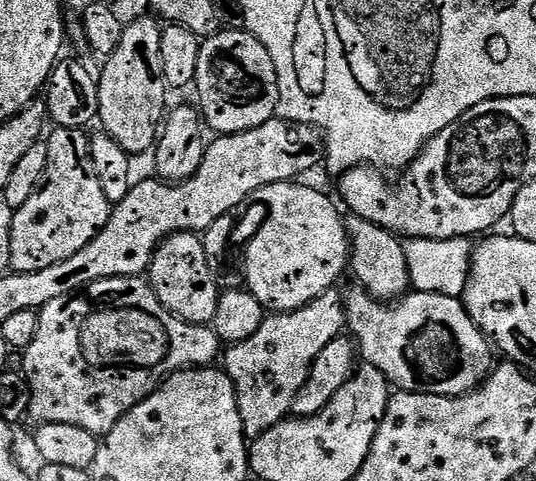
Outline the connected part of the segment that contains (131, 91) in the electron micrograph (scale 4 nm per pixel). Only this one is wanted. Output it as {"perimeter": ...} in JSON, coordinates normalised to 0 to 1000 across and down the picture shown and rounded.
{"perimeter":[[[278,35],[257,37],[235,54],[231,75],[224,75],[224,100],[196,123],[198,139],[181,156],[187,200],[181,252],[246,324],[285,314],[313,229],[306,116],[299,116],[304,56],[293,35]]]}

